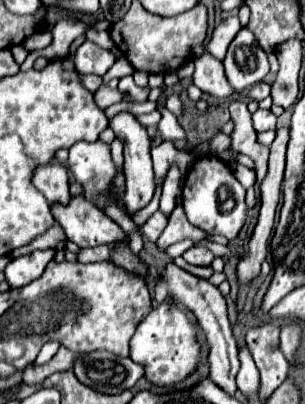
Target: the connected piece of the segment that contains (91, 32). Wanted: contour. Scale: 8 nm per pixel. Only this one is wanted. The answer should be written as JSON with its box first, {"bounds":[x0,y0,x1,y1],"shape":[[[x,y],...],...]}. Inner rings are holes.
{"bounds":[86,26,115,49],"shape":[[[92,26],[87,30],[86,39],[99,44],[104,49],[110,49],[115,45],[111,39],[109,30],[97,31]]]}

